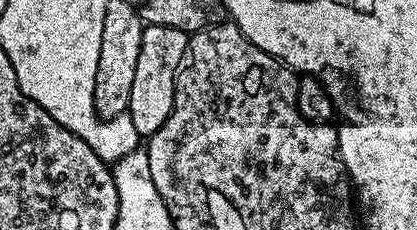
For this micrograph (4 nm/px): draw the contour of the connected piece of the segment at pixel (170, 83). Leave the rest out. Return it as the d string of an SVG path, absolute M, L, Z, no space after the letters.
M144 25L141 36L141 56L137 56L137 73L133 75L133 92L129 92L126 117L131 118L130 129L139 134L156 134L169 120L175 103L175 80L179 77L179 67L187 57L189 34L186 30L168 26Z

